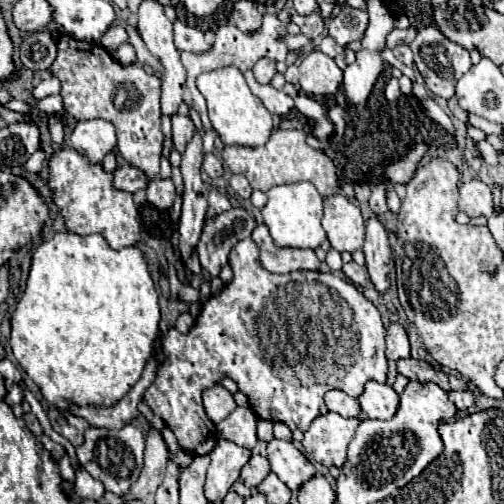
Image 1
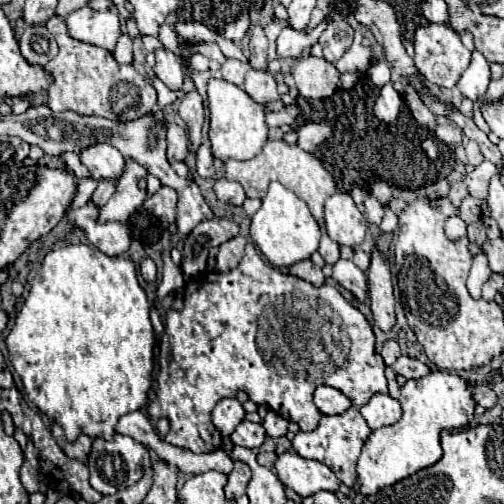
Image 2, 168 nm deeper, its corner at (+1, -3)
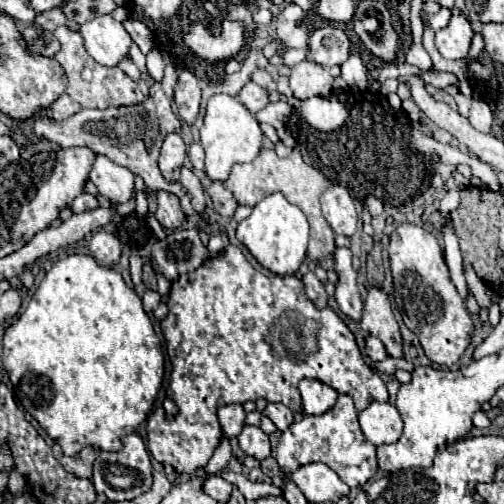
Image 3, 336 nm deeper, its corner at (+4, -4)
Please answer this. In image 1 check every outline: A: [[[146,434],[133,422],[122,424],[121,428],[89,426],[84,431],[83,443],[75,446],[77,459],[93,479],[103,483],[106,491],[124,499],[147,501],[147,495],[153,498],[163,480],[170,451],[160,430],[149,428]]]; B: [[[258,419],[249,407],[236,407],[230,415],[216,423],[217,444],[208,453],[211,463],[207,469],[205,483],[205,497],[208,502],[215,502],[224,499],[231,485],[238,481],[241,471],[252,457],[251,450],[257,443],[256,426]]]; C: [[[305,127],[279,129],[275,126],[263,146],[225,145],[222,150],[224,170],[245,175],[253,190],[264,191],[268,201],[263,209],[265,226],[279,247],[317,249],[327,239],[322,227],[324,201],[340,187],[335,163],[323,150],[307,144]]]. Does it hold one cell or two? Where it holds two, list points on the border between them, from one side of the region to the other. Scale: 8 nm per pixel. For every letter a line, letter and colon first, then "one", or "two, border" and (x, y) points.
A: two, border (146, 436), (144, 440), (143, 465), (138, 477), (124, 496)
B: two, border (218, 438), (227, 438), (250, 450)
C: two, border (266, 192), (272, 186), (298, 180), (308, 180), (324, 198)

